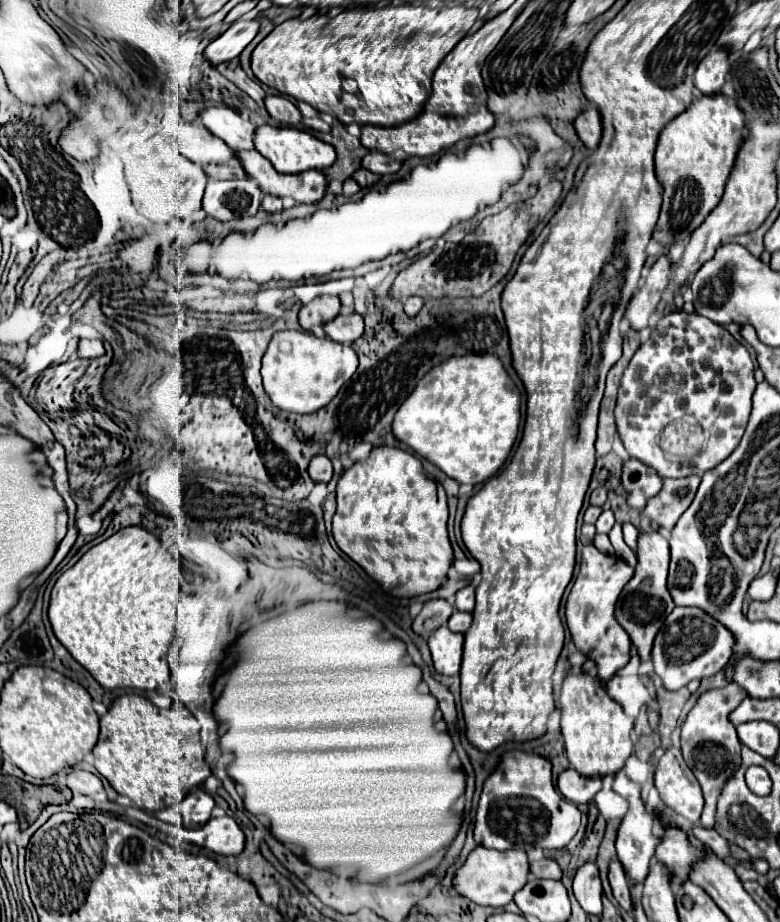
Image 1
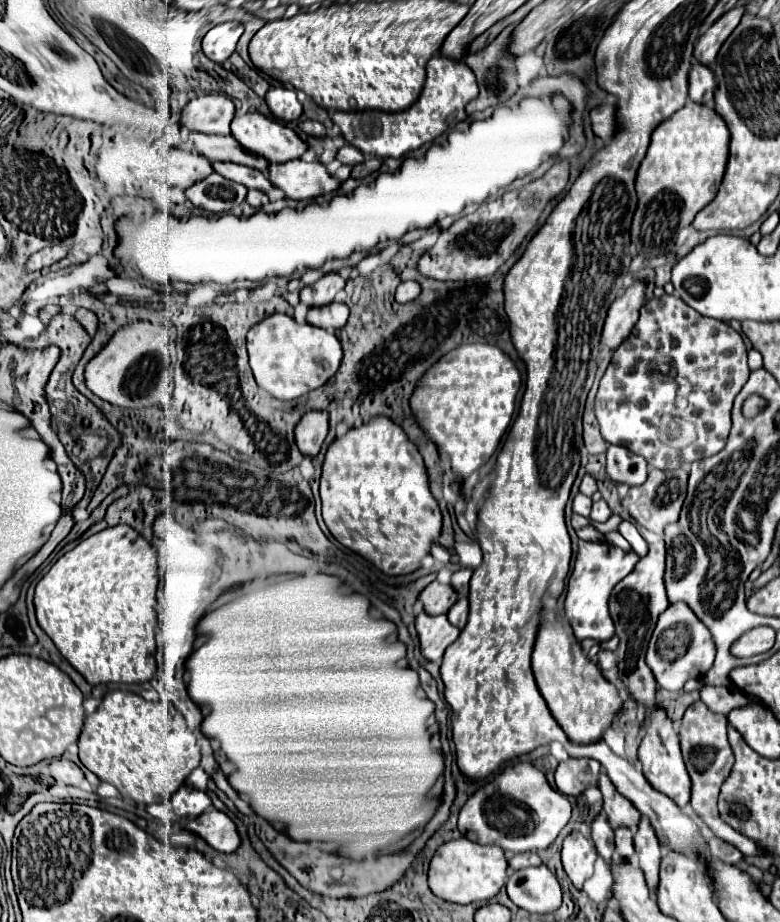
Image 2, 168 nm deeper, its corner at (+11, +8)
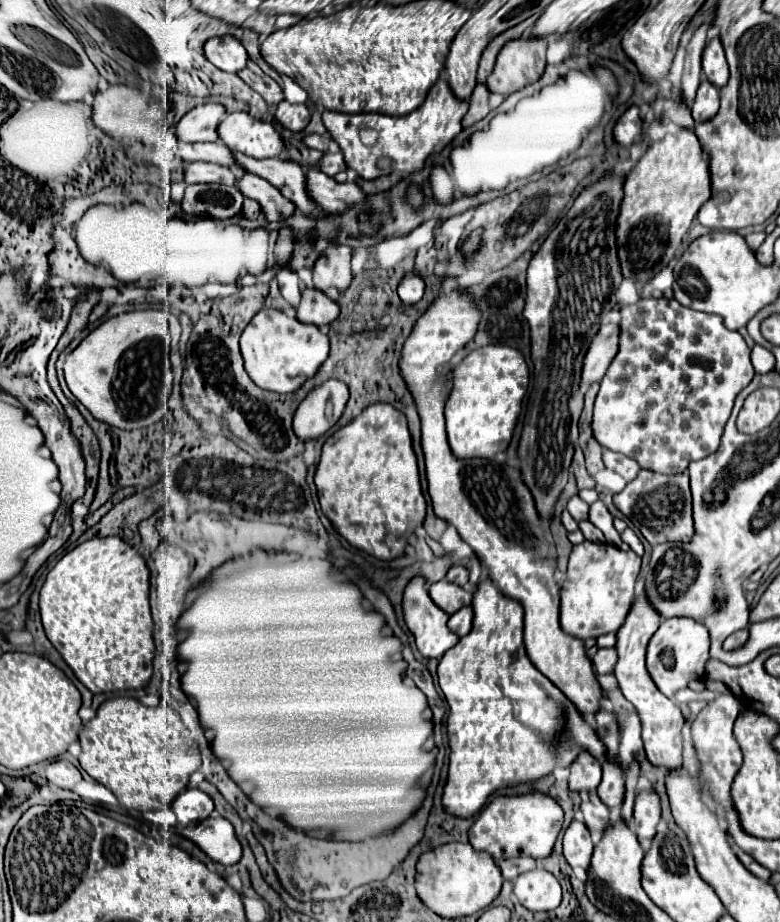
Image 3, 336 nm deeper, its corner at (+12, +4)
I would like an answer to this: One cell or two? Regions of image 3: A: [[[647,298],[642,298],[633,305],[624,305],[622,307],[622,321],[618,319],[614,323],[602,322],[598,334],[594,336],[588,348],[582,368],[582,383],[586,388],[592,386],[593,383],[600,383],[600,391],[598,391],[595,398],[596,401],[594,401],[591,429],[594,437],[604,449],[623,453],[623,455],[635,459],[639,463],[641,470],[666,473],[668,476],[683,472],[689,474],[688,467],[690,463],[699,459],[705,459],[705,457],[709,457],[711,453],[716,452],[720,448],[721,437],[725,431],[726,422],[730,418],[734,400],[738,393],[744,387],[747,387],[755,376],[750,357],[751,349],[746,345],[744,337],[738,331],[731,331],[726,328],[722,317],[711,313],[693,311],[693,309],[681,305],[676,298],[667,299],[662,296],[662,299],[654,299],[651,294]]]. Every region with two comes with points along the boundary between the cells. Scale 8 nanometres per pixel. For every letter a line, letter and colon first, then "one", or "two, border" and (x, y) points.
A: two, border (618, 320), (620, 329), (618, 350), (599, 382)

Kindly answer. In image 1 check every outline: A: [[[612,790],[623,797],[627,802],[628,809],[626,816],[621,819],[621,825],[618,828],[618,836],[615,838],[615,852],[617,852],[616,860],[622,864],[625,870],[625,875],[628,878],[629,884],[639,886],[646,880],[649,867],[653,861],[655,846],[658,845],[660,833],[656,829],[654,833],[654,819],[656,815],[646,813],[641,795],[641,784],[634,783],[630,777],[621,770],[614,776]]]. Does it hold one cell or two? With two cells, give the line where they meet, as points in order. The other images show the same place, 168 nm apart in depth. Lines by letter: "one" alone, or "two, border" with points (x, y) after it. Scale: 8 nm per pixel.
A: one

